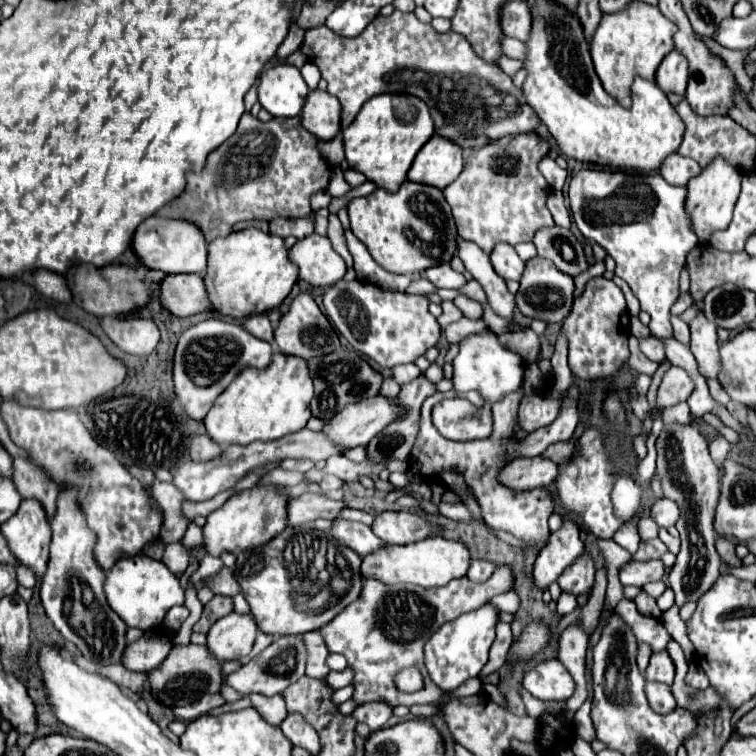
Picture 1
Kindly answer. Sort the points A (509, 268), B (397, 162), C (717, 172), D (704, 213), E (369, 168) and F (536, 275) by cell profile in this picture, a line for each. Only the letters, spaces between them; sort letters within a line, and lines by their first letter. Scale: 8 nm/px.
A
B E
C D
F

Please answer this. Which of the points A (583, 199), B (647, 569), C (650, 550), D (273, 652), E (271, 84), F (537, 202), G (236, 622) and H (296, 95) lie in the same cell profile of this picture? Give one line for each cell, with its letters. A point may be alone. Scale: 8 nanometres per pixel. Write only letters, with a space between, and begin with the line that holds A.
A
B
C
D
E H
F
G

